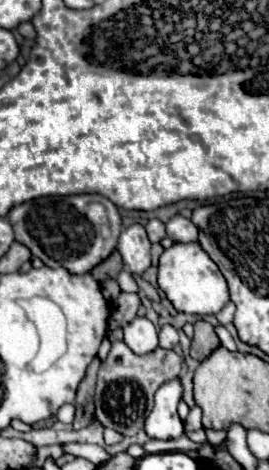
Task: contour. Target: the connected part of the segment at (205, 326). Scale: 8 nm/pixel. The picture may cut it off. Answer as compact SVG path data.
M197 321L195 337L191 341L191 357L197 361L205 361L219 345L221 343L219 343L219 337L217 337L213 325L207 321Z

